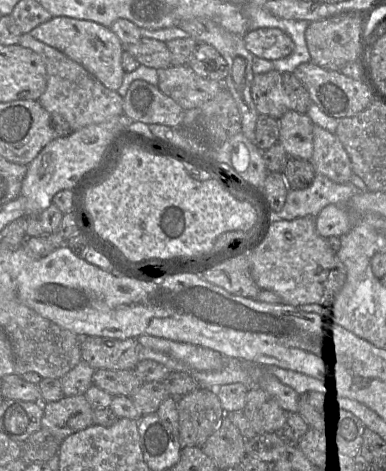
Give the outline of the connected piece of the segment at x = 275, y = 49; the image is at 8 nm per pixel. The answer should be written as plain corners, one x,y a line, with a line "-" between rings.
260,28
248,31
244,36
247,50
266,60
283,59
294,51
291,37
278,28

